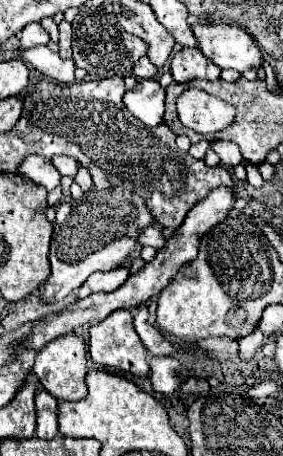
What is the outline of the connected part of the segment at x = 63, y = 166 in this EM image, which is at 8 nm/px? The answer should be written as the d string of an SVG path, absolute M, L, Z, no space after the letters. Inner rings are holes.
M52 157L54 167L60 171L60 175L68 175L74 177L78 171L78 161L72 157Z

